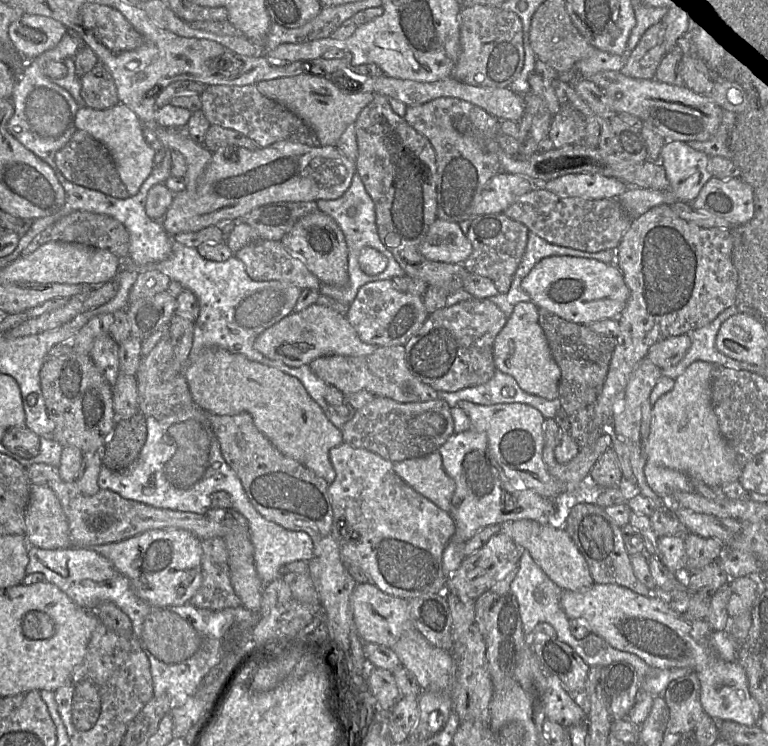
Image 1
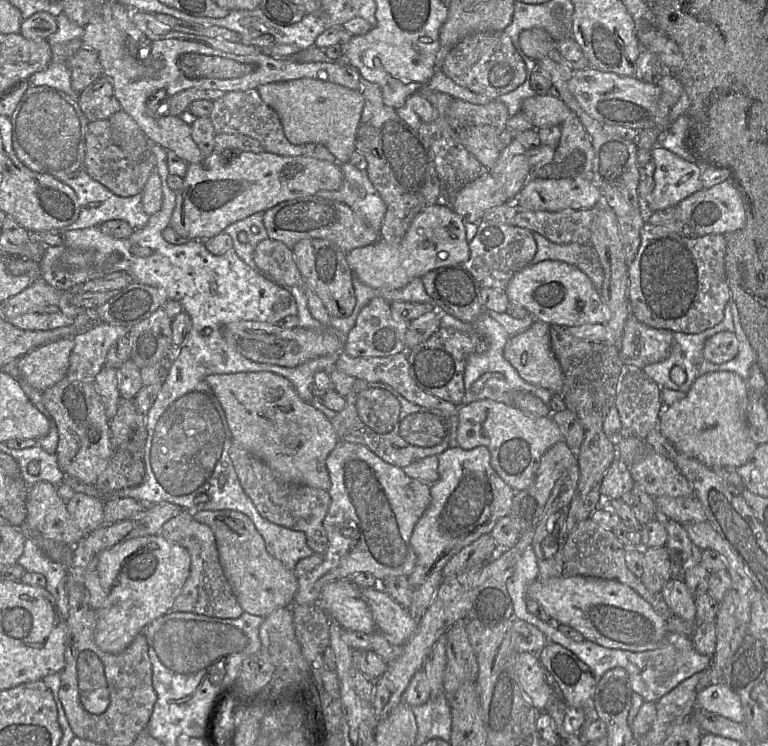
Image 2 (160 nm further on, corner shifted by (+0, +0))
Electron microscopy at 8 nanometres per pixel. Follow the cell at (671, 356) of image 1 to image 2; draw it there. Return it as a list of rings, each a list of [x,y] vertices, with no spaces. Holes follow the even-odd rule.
[[[630,313],[619,343],[624,366],[644,368],[665,359],[671,351],[673,333],[647,326]]]

